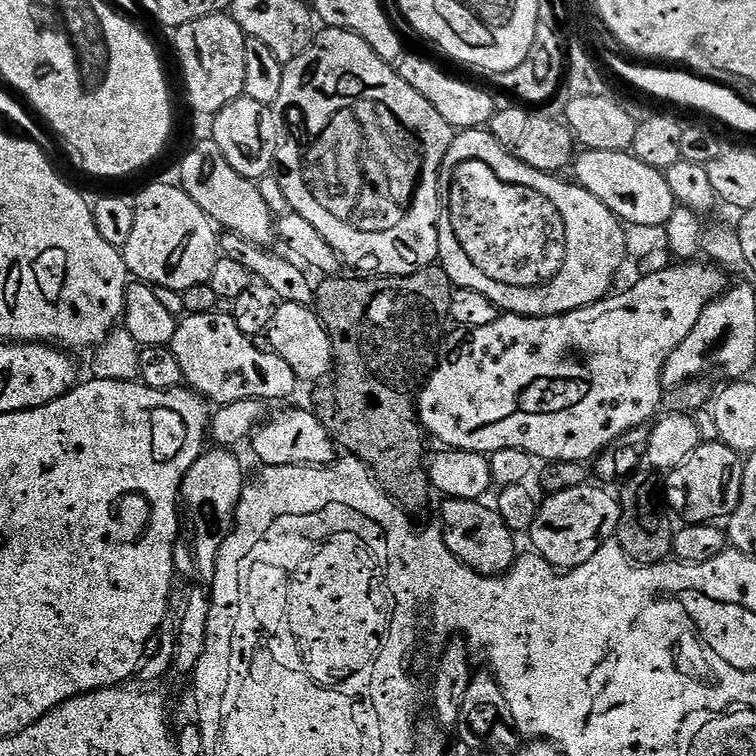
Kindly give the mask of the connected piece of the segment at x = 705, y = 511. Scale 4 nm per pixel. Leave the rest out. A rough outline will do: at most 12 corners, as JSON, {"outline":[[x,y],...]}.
{"outline":[[702,442],[667,473],[684,524],[720,522],[742,498],[745,461]]}

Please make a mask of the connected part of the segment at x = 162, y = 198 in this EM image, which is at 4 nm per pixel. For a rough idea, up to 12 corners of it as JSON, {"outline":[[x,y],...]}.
{"outline":[[180,186],[135,197],[123,246],[137,281],[206,284],[217,225]]}

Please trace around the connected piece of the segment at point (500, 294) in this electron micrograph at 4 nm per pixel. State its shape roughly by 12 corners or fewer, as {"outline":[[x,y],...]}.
{"outline":[[460,130],[438,261],[513,316],[604,299],[625,225]]}

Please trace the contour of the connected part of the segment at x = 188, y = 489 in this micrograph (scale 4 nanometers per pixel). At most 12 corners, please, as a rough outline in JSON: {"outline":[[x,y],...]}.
{"outline":[[209,447],[180,487],[195,567],[214,578],[246,477],[227,447]]}

